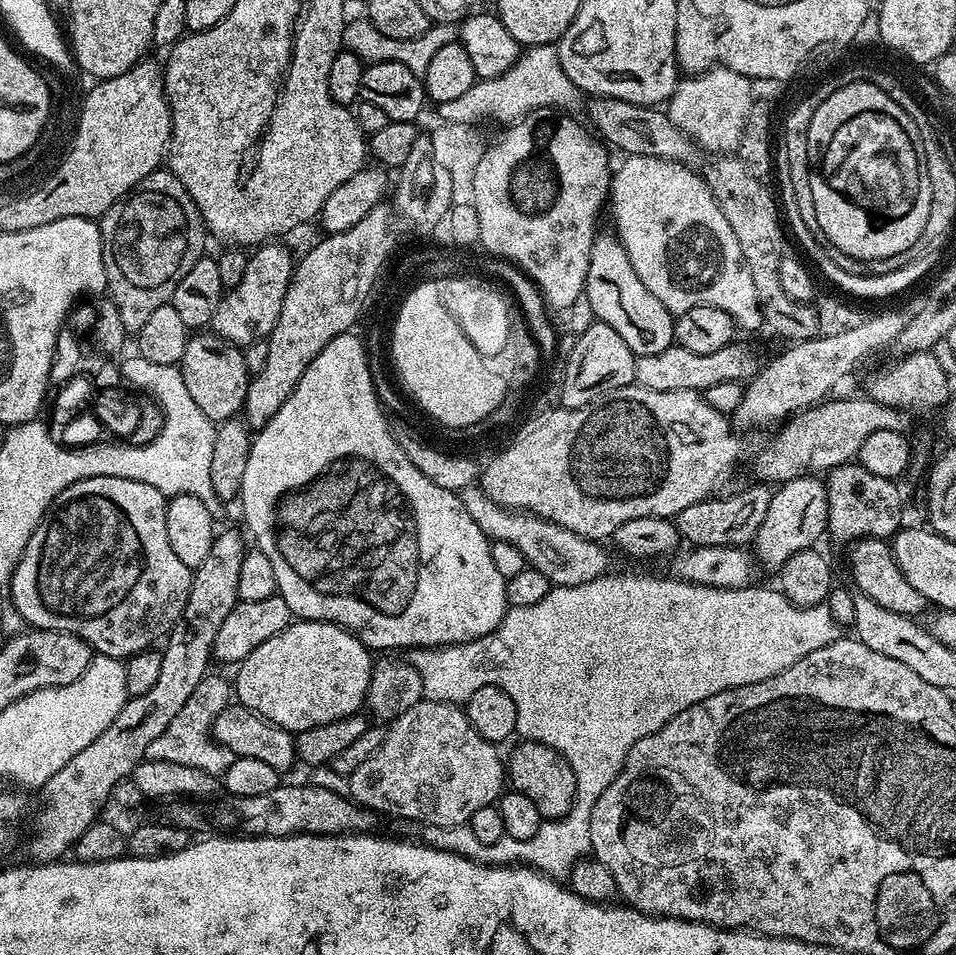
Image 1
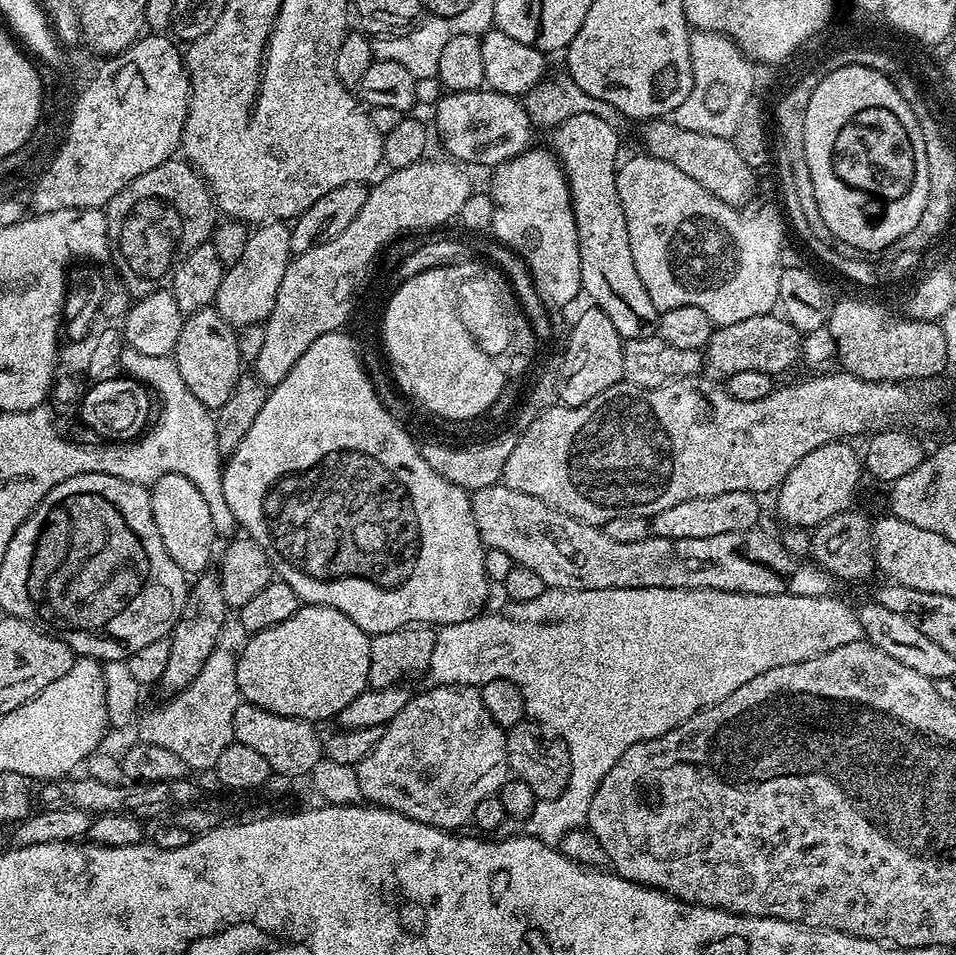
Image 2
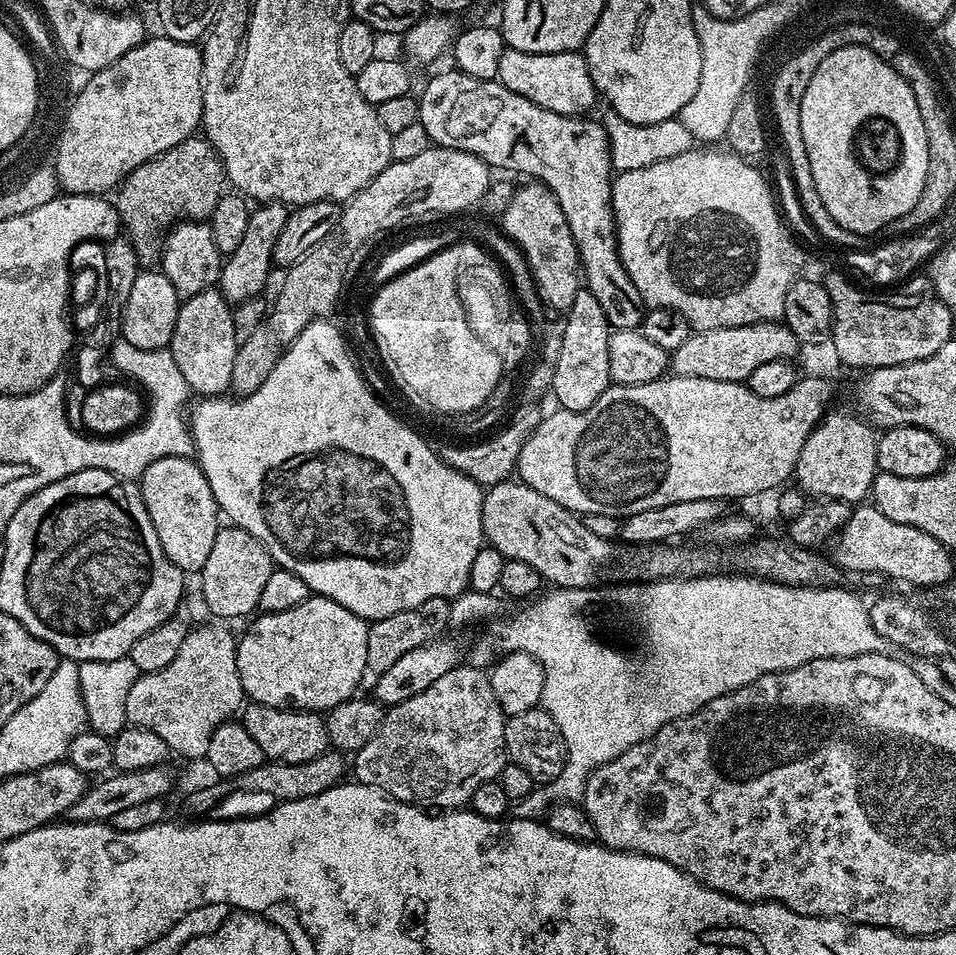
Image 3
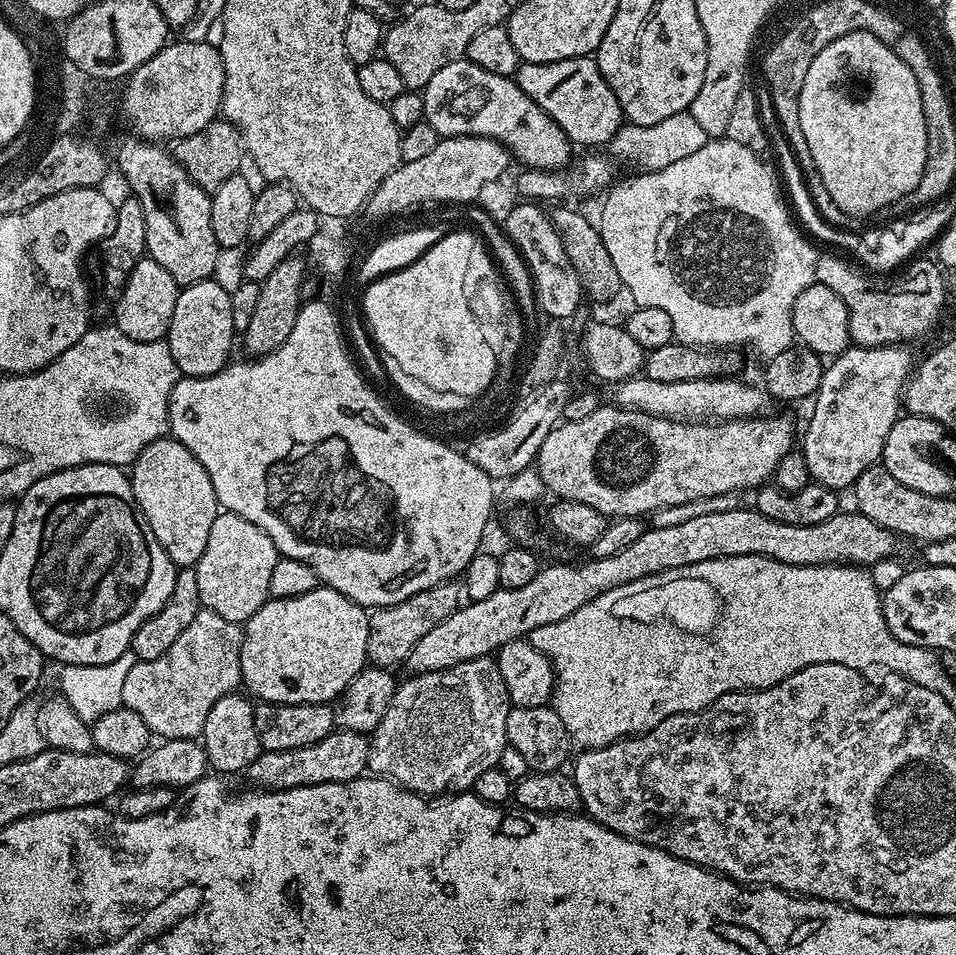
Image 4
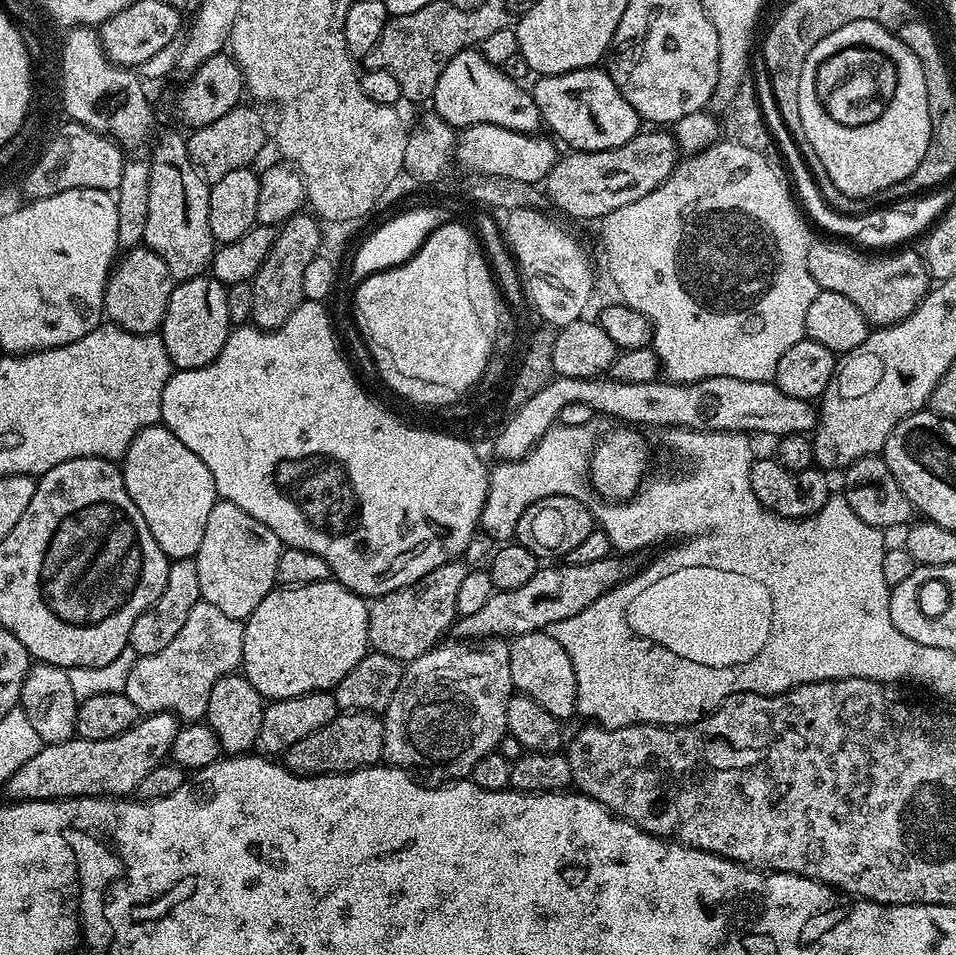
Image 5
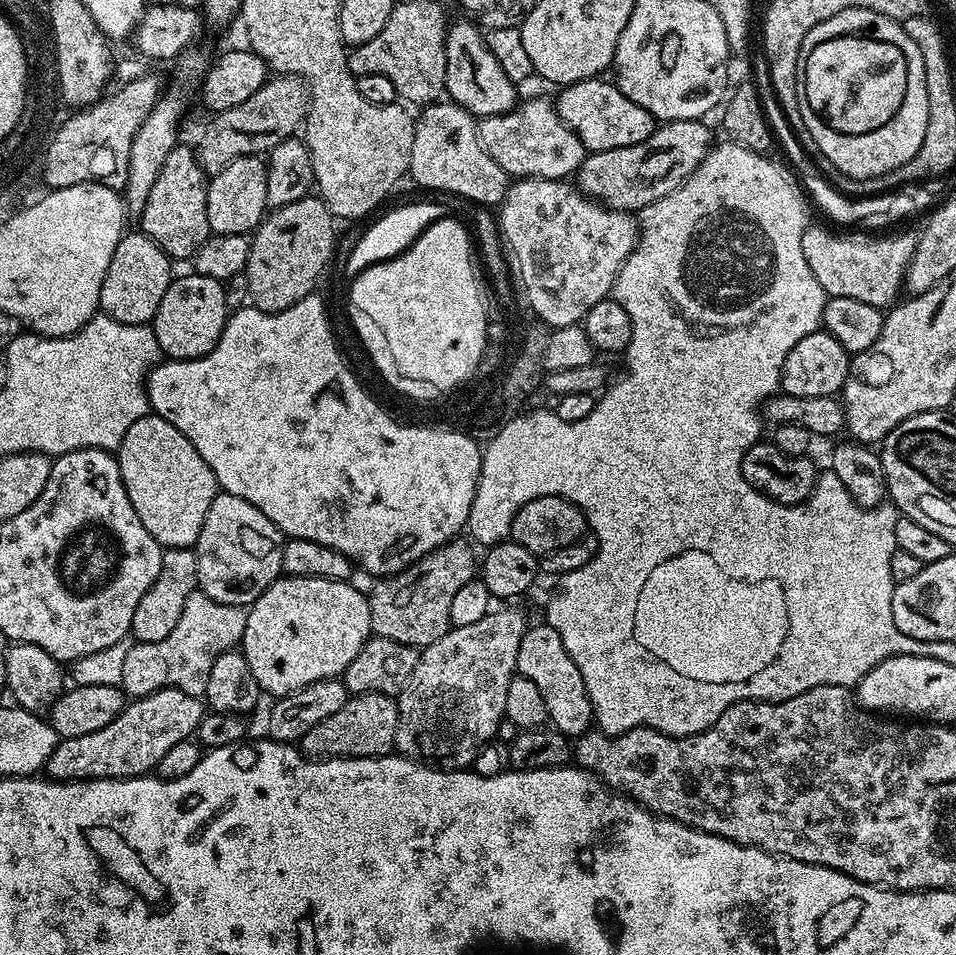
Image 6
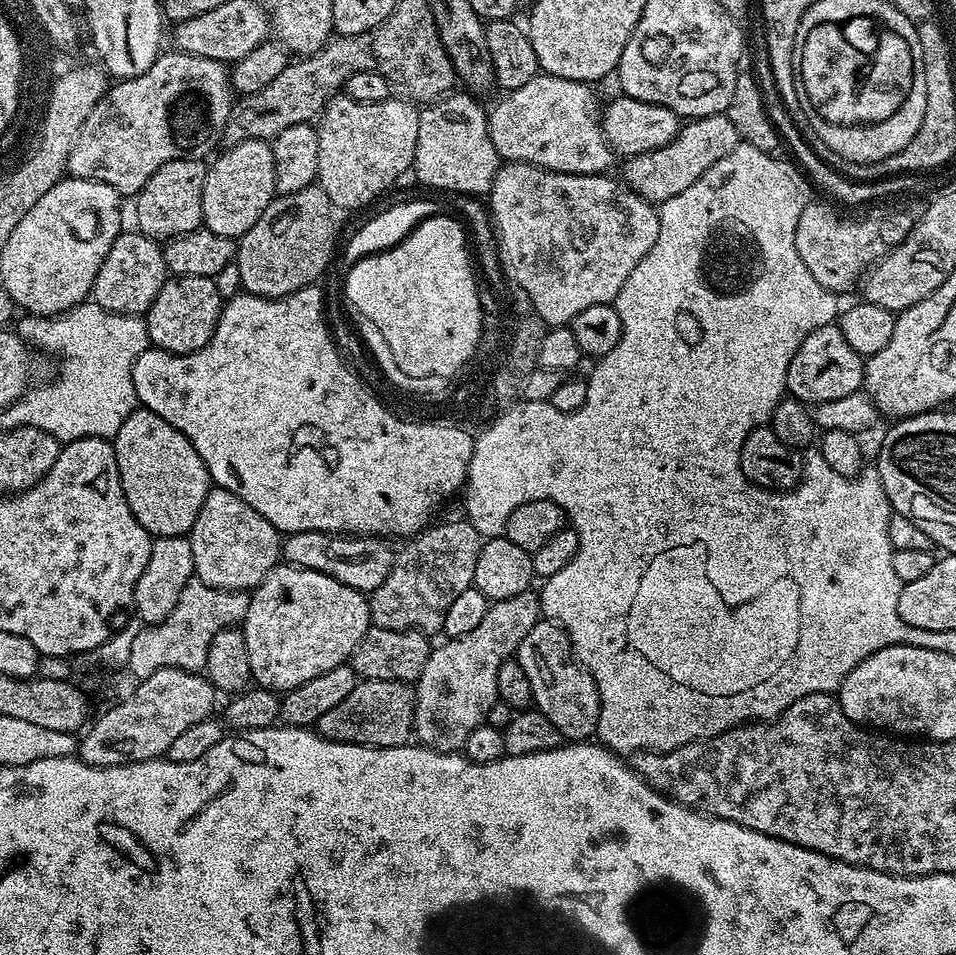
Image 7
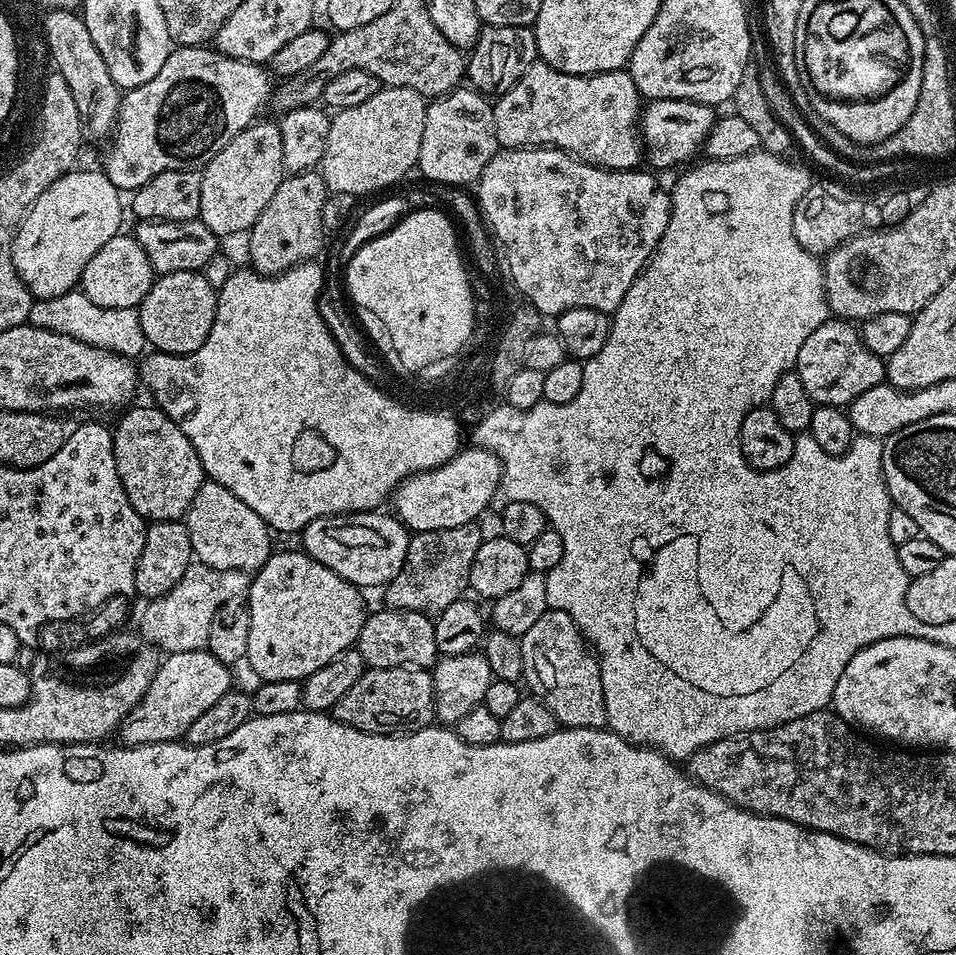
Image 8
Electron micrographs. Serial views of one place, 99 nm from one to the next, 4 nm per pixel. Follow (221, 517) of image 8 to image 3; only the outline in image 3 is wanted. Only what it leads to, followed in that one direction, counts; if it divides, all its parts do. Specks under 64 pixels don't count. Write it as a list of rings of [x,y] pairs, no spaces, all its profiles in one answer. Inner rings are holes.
[[[235,526],[221,527],[214,538],[214,547],[206,557],[206,566],[198,573],[205,606],[216,615],[213,617],[224,622],[232,622],[228,620],[236,620],[239,616],[251,617],[259,609],[262,590],[273,567],[272,555],[254,534]]]

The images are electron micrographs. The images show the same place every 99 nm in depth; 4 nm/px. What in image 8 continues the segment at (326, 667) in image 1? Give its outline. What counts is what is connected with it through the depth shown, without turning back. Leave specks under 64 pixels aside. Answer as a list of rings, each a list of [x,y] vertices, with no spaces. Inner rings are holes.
[[[303,550],[296,552],[273,551],[259,572],[251,577],[246,605],[250,622],[250,642],[246,664],[252,667],[257,681],[282,682],[283,680],[304,681],[314,670],[322,670],[342,650],[353,647],[364,625],[366,609],[361,589],[343,580],[334,570],[314,562]]]

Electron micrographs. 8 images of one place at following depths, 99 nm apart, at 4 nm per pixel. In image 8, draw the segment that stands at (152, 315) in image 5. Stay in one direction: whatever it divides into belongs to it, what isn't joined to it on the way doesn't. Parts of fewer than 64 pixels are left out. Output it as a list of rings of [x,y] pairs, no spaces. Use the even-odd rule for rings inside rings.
[[[117,234],[86,262],[86,270],[82,270],[79,291],[94,302],[94,306],[102,306],[110,310],[126,310],[127,308],[139,309],[146,294],[150,292],[150,286],[154,279],[154,273],[150,266],[150,258],[146,258],[146,250],[138,246],[135,235]]]

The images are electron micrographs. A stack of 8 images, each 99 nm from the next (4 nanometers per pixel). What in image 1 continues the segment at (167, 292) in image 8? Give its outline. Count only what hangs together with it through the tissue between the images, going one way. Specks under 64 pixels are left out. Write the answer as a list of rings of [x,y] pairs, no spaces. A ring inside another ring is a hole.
[[[200,330],[189,335],[186,354],[182,354],[179,365],[182,382],[202,414],[213,422],[233,419],[243,409],[248,393],[250,374],[246,370],[243,351],[228,340],[223,340],[211,330]]]

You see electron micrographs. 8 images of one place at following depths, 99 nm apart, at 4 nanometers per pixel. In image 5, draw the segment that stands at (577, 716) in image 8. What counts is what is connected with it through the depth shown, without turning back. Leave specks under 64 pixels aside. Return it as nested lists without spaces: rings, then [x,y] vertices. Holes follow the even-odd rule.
[[[547,630],[543,632],[531,632],[515,637],[509,643],[510,650],[510,678],[513,689],[519,695],[534,698],[538,706],[550,710],[554,718],[562,722],[568,722],[571,716],[577,715],[576,691],[578,682],[574,678],[574,666],[570,662],[570,654],[550,638]]]

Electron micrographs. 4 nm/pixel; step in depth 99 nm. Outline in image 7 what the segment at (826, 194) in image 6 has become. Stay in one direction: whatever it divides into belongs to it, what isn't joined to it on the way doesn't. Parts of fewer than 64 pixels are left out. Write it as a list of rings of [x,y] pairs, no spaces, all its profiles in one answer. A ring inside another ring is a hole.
[[[763,46],[757,47],[756,57],[752,60],[750,65],[751,71],[758,82],[758,90],[762,94],[762,102],[768,111],[768,117],[771,118],[772,124],[779,131],[783,143],[788,144],[788,148],[793,152],[795,163],[810,177],[811,183],[817,189],[820,188],[824,192],[829,192],[833,201],[839,202],[844,206],[864,206],[869,202],[875,201],[877,198],[888,198],[893,194],[904,194],[904,184],[908,184],[907,178],[902,175],[898,177],[887,176],[885,180],[852,180],[848,179],[842,173],[830,170],[830,166],[826,166],[826,162],[822,162],[814,150],[810,150],[810,146],[802,138],[800,127],[792,123],[792,115],[788,112],[788,107],[784,105],[782,94],[778,90],[778,86],[774,82],[774,70],[768,61],[768,52]]]

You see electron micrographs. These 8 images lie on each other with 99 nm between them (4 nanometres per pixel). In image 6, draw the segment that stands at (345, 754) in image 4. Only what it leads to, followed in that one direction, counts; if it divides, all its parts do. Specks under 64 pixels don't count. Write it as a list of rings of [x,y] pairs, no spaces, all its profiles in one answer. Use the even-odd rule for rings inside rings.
[[[386,694],[349,695],[346,706],[330,718],[318,722],[298,742],[298,747],[309,758],[374,758],[389,755],[396,747],[398,734],[398,706],[396,700]]]

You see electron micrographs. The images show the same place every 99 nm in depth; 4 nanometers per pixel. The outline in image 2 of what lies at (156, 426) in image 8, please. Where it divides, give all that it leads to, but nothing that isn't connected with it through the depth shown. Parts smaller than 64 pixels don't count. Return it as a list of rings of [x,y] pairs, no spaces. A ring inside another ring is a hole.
[[[171,472],[151,485],[152,513],[154,526],[158,526],[158,534],[162,537],[162,546],[166,546],[166,554],[178,562],[185,574],[203,574],[209,571],[212,560],[212,540],[217,539],[212,529],[210,506],[206,506],[206,498],[202,498],[202,490],[190,482],[190,478],[182,478],[182,474]]]

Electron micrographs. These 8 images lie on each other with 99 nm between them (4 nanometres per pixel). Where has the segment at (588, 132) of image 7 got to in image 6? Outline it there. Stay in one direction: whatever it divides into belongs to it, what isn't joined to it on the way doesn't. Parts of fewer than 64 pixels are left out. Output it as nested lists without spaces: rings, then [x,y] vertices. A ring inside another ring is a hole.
[[[551,99],[523,101],[506,114],[479,117],[478,131],[486,154],[512,178],[562,180],[575,174],[584,163],[584,143],[564,125]]]

